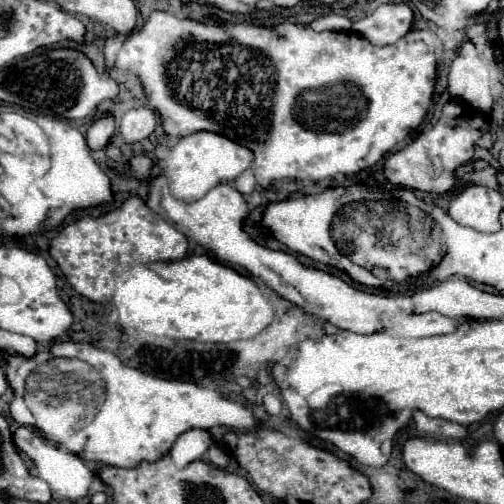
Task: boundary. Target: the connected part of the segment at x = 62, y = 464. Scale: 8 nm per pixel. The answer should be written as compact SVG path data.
M20 426L16 432L14 432L14 442L16 446L30 456L30 460L34 462L36 470L38 470L38 476L50 486L52 490L52 496L54 499L59 500L78 500L82 496L88 494L90 490L90 484L92 484L92 478L94 474L90 472L90 468L84 464L84 460L80 460L76 454L70 454L50 442L46 442L44 438L40 438L38 434L34 434L30 428L26 426Z

